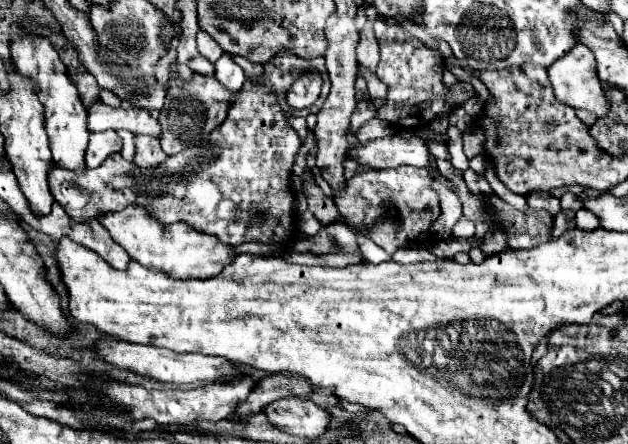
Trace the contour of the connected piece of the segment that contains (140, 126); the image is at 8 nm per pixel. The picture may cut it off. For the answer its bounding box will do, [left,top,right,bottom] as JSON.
[89,103,161,137]

